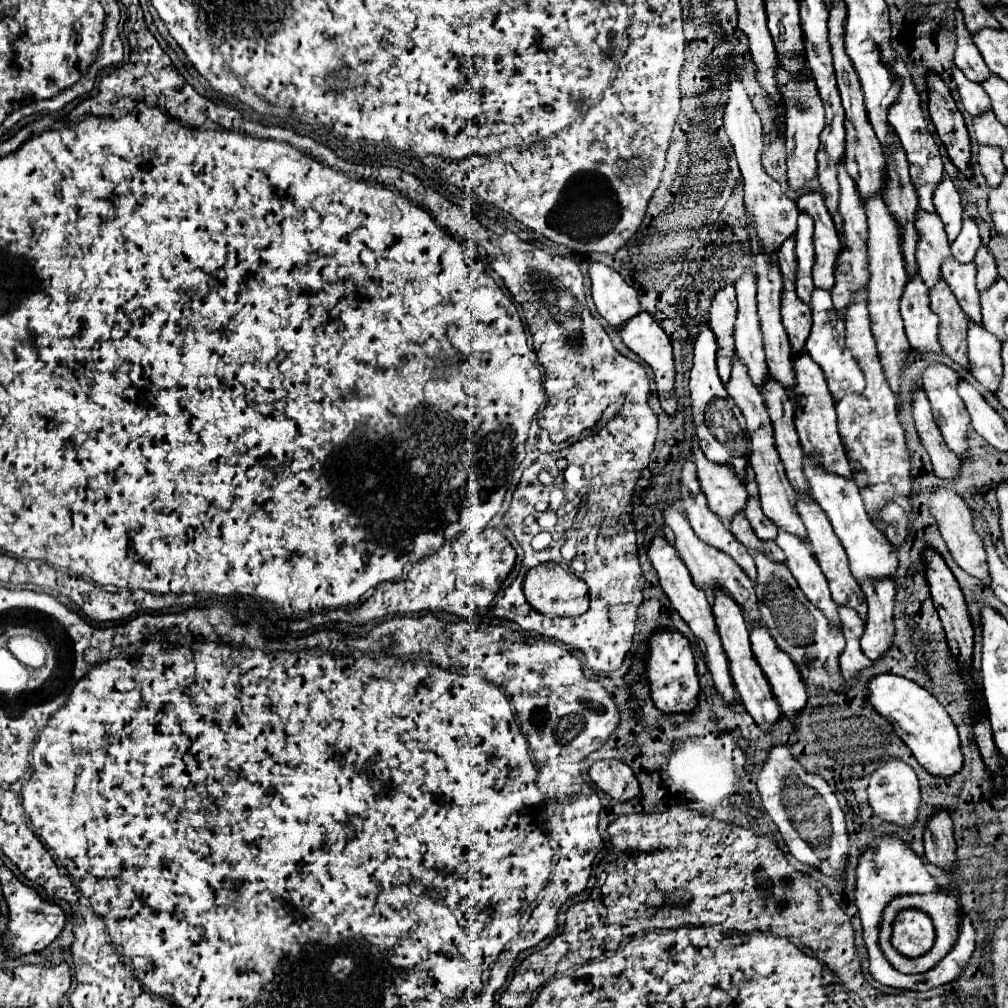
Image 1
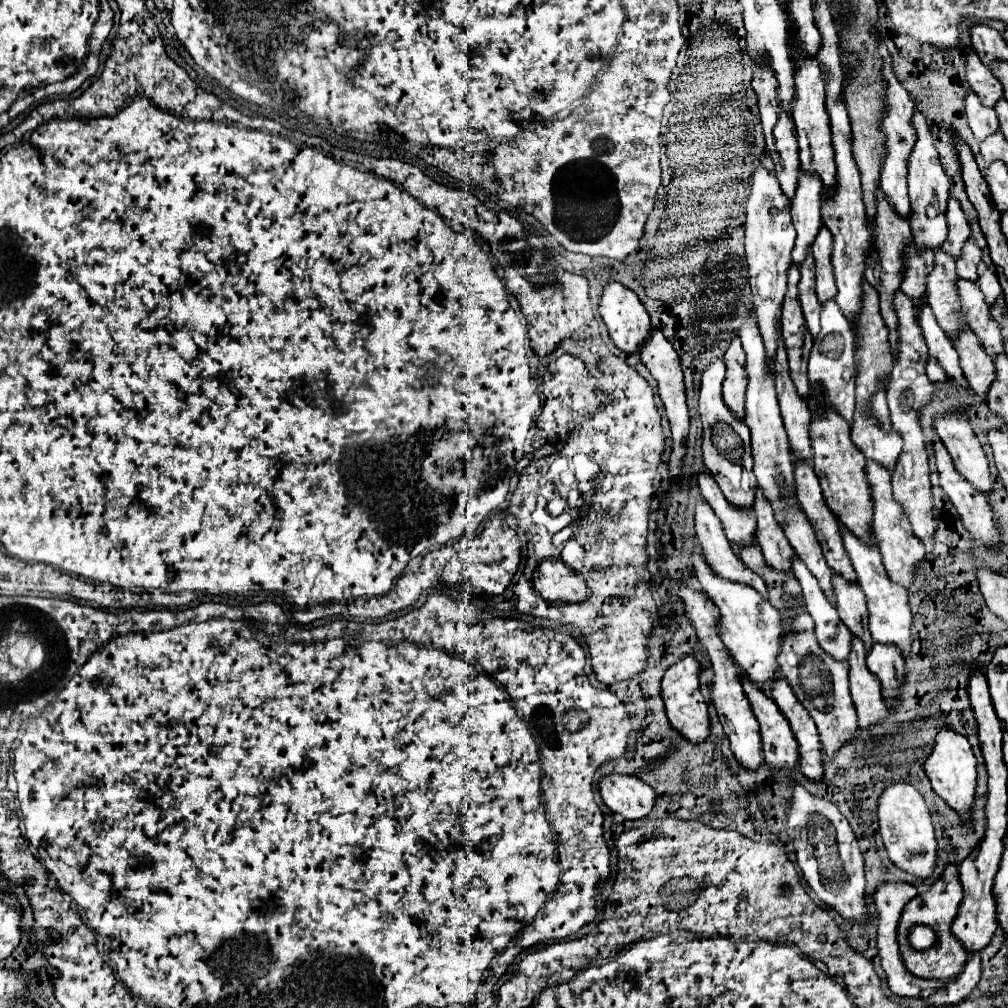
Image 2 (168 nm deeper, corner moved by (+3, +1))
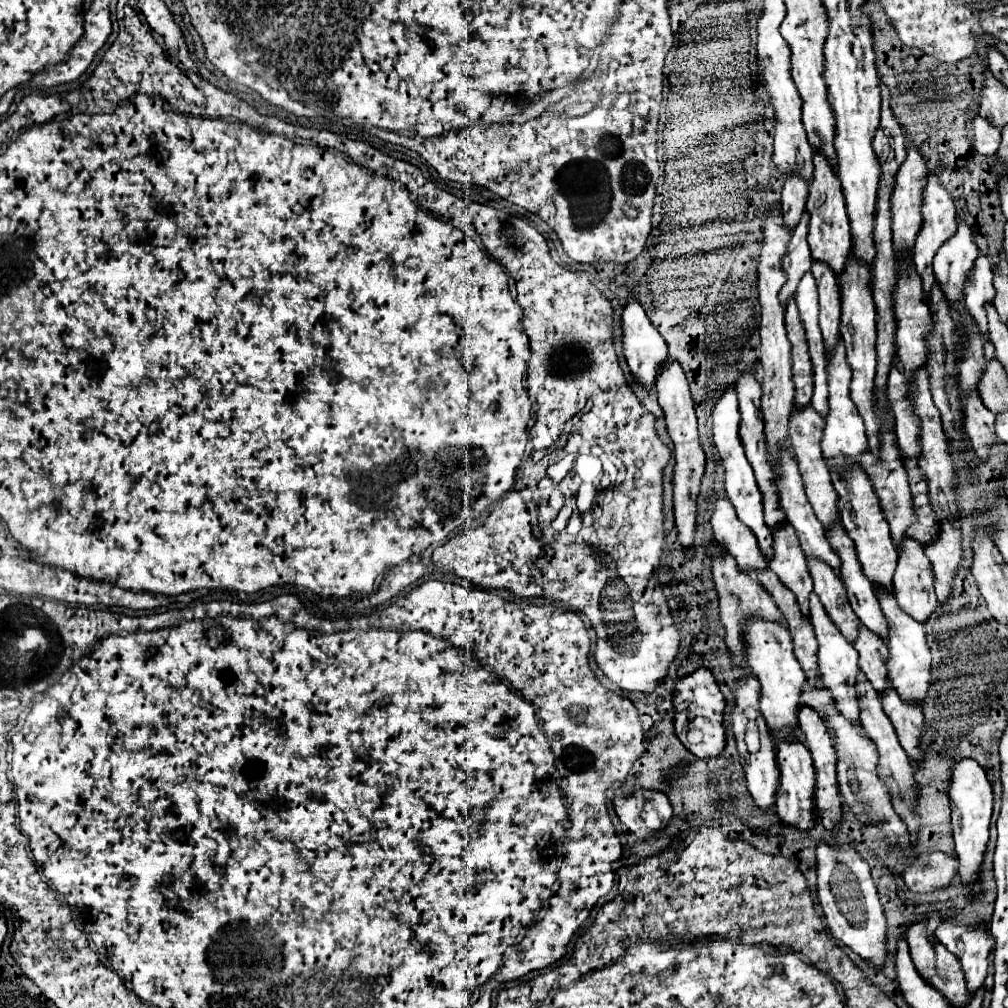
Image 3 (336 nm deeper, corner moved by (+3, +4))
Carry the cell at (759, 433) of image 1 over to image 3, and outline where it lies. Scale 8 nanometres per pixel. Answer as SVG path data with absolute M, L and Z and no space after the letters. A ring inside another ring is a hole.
M808 559L808 569L814 581L814 591L820 597L826 613L836 623L836 627L844 633L844 637L852 643L852 637L856 637L856 613L848 605L848 597L844 593L844 585L840 577L834 573L828 563L818 559Z

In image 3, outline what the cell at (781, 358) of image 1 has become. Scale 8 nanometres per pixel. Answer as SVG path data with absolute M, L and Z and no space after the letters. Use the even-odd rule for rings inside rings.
M812 405L806 407L794 407L790 413L790 421L788 421L788 433L790 433L790 441L792 441L792 449L800 467L800 475L804 481L804 489L808 495L808 501L814 507L816 517L820 519L820 523L824 527L828 527L832 521L838 521L838 509L836 509L836 491L830 483L830 471L826 467L822 449L820 449L820 433L824 429L824 417L820 417Z

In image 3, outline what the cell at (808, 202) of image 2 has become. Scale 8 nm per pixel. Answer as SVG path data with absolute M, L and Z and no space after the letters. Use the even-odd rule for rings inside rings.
M804 211L802 213L802 219L800 219L800 223L796 225L796 229L794 229L794 235L792 235L792 241L788 243L788 253L786 253L786 257L784 257L784 271L788 273L788 281L786 281L786 285L784 285L784 289L780 291L780 299L784 301L784 305L786 305L786 301L788 301L788 297L792 297L794 295L794 291L796 291L796 287L798 287L798 283L800 283L800 277L810 269L810 265L812 265L812 255L810 255L810 247L808 247L808 241L806 241L806 233L808 233L808 221L810 221L810 213L808 211Z

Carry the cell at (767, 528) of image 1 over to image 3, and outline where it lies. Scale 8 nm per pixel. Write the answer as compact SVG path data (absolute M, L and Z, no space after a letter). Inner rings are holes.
M776 525L772 527L772 559L768 567L780 577L780 581L798 597L802 613L808 615L808 595L812 591L812 577L808 573L806 555L796 541L796 533L792 533L792 525Z

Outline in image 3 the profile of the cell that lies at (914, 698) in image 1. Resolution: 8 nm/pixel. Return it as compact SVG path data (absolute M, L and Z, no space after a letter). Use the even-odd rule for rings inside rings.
M974 759L954 761L950 775L948 797L952 805L952 833L956 841L956 855L960 861L960 877L964 883L972 883L978 877L982 855L988 843L988 825L992 819L992 785L986 781L984 769Z

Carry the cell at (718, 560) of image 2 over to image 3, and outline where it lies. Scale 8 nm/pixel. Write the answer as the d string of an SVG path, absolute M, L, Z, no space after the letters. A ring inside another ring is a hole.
M712 541L710 543L710 553L712 553L712 575L714 575L716 591L718 591L718 597L720 597L720 621L726 627L726 645L732 651L734 663L744 665L746 651L744 651L742 637L740 637L742 621L746 617L762 617L766 621L768 619L778 621L778 619L782 619L782 613L776 609L776 603L772 601L772 595L758 581L754 581L750 575L740 571L740 567L732 559L732 555L728 555L728 551L720 543Z

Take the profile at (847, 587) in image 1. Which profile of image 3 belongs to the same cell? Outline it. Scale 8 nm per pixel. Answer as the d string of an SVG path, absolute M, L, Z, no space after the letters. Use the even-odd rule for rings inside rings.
M860 623L854 647L860 653L860 669L872 687L876 691L884 689L884 681L888 681L888 669L884 665L884 653L888 653L888 649L884 649L884 639Z

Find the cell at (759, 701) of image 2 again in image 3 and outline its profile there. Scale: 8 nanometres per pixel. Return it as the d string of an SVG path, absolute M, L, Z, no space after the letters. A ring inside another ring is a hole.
M778 739L776 741L776 761L778 761L778 769L780 769L780 789L776 793L776 813L788 825L796 825L800 829L810 829L812 827L812 809L814 809L812 787L816 785L812 757L802 741Z

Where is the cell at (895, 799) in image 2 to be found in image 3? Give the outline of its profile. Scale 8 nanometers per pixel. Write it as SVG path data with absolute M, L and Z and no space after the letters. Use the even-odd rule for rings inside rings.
M932 851L922 857L920 863L912 863L904 869L902 877L910 891L932 891L938 887L946 887L956 875L956 857L944 855L940 851Z

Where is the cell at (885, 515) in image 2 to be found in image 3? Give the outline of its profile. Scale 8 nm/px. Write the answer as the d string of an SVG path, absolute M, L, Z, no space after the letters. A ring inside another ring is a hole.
M904 537L898 547L898 567L892 585L898 605L918 621L926 621L938 605L928 557L924 557L922 545L912 537Z

